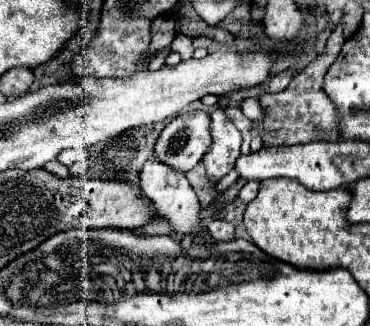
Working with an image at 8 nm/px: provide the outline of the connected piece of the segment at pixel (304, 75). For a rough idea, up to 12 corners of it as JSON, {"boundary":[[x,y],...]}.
{"boundary":[[342,23],[290,85],[260,97],[264,147],[338,141],[324,75]]}

